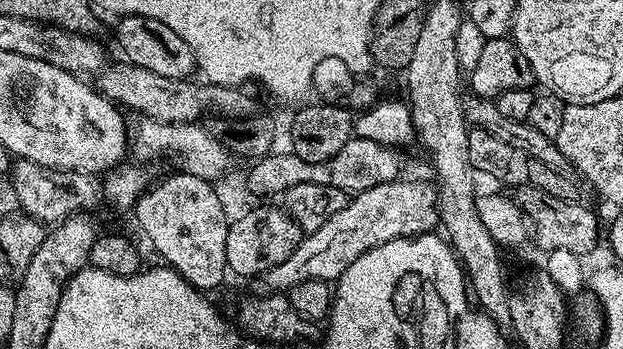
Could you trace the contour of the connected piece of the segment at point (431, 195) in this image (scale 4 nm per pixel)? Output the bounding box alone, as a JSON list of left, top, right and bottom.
[262,177,442,293]

